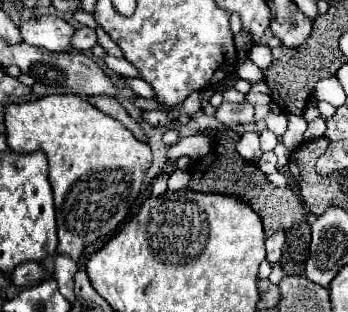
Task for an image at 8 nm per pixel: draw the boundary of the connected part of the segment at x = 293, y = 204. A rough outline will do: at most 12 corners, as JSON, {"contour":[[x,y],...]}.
{"contour":[[223,131],[191,161],[187,189],[247,203],[265,237],[307,221],[291,189],[243,159]]}

